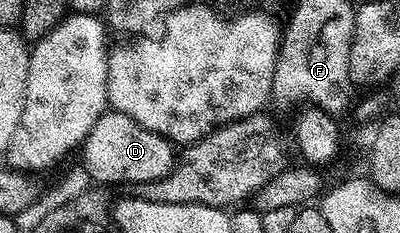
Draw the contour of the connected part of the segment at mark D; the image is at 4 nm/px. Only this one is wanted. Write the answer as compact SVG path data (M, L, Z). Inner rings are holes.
M113 109L106 110L96 121L96 125L92 125L86 139L80 144L81 151L81 167L90 174L91 180L98 185L150 183L167 175L176 162L175 144L152 133L152 129L144 129L144 125L132 121L132 117Z

